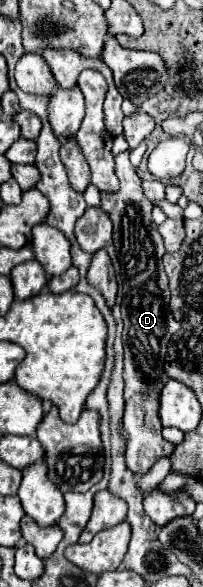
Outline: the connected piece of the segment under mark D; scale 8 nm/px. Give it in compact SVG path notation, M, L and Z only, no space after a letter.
M128 152L116 156L116 176L120 188L116 192L102 192L102 210L114 224L114 248L122 266L122 320L124 320L124 428L128 436L126 464L134 474L146 474L158 458L170 456L174 446L162 438L162 424L158 418L160 390L164 376L164 356L168 340L180 330L180 324L170 312L168 278L162 266L164 242L152 222L152 202L142 192L142 180L132 166Z

